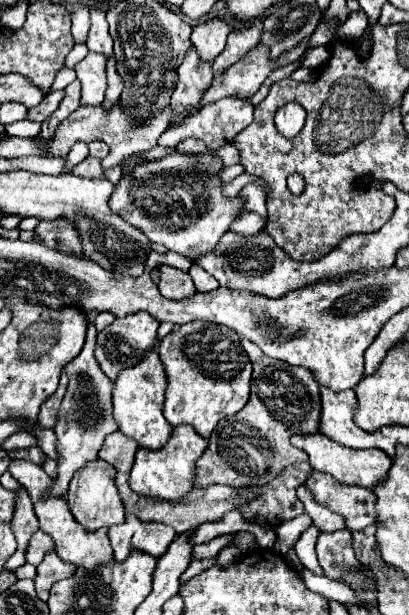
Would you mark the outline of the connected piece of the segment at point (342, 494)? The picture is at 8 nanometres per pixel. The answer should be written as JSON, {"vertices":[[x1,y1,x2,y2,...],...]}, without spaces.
{"vertices":[[313,470,311,476,307,478,307,488,315,494,315,500,323,506,327,506,329,510,341,514,345,518,345,524,351,532,359,532,363,528,367,528,369,524,373,524,375,520,375,494,367,488,361,488,361,486,345,486,345,484,339,484,335,482,333,476,329,474,323,474,323,472,317,472]]}

